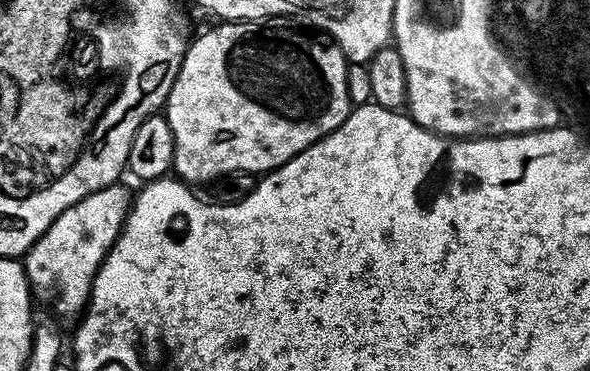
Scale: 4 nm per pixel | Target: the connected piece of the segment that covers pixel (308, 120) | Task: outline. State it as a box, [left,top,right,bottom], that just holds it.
[163,20,349,186]

